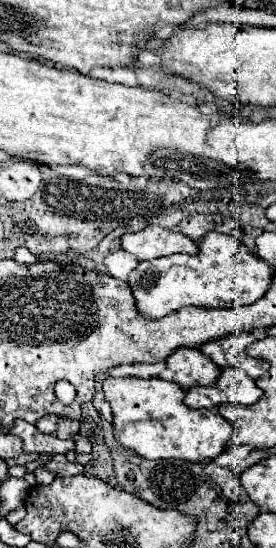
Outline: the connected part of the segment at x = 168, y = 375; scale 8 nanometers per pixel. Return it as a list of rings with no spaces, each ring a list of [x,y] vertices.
[[[177,348],[167,358],[167,368],[161,374],[163,380],[177,382],[181,388],[211,386],[217,382],[219,368],[197,348]]]

